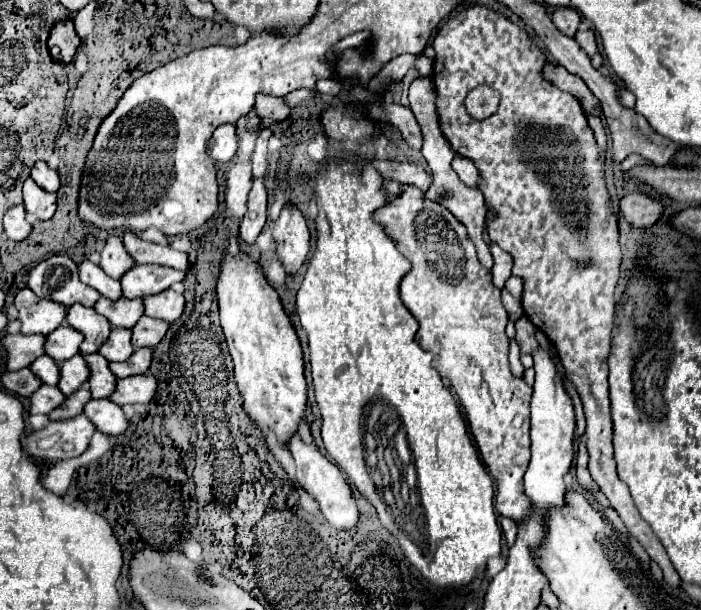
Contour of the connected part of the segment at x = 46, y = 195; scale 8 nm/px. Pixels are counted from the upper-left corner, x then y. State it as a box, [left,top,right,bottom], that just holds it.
[24,178,56,220]

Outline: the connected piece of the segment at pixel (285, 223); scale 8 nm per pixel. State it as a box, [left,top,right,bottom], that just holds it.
[272,204,310,274]

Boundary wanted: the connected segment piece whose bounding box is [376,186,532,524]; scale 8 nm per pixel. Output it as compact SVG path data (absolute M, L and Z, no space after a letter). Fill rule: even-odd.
M404 186L404 194L400 198L390 200L388 206L380 208L376 212L376 220L386 226L388 234L396 240L400 252L412 260L416 258L416 264L412 266L412 272L404 276L400 284L400 296L406 308L412 312L412 316L418 320L420 330L416 334L416 340L422 348L434 352L438 356L438 362L434 364L440 376L450 378L452 392L460 398L472 436L478 444L480 456L496 480L496 510L500 516L512 518L516 524L524 520L532 508L532 502L524 494L524 472L528 468L530 460L530 420L528 420L528 408L532 400L532 388L516 378L510 372L508 366L508 336L506 336L506 324L508 314L500 300L500 290L494 294L492 284L492 272L486 270L482 264L478 264L478 256L474 250L474 244L470 242L466 228L440 204L432 204L432 200L424 200L424 192L416 186ZM440 262L440 268L448 268L448 276L436 272L436 264Z

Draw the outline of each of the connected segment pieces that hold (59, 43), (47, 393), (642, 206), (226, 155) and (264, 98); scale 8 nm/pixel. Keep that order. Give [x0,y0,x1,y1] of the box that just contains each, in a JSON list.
[[48,18,80,64],[30,386,64,414],[620,192,664,228],[210,124,236,164],[256,94,290,124]]

